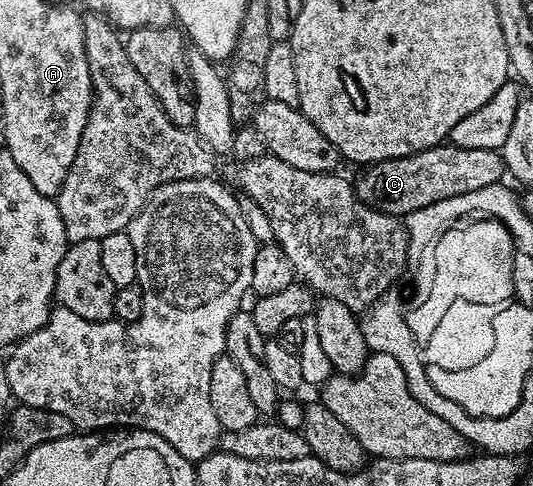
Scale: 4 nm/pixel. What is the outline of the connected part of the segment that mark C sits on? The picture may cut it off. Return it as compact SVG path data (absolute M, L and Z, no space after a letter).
M444 142L429 150L421 150L405 158L382 160L366 165L359 177L354 177L355 192L373 210L381 210L390 216L406 218L413 210L433 206L445 198L457 198L457 194L470 194L504 179L502 151L465 150Z

